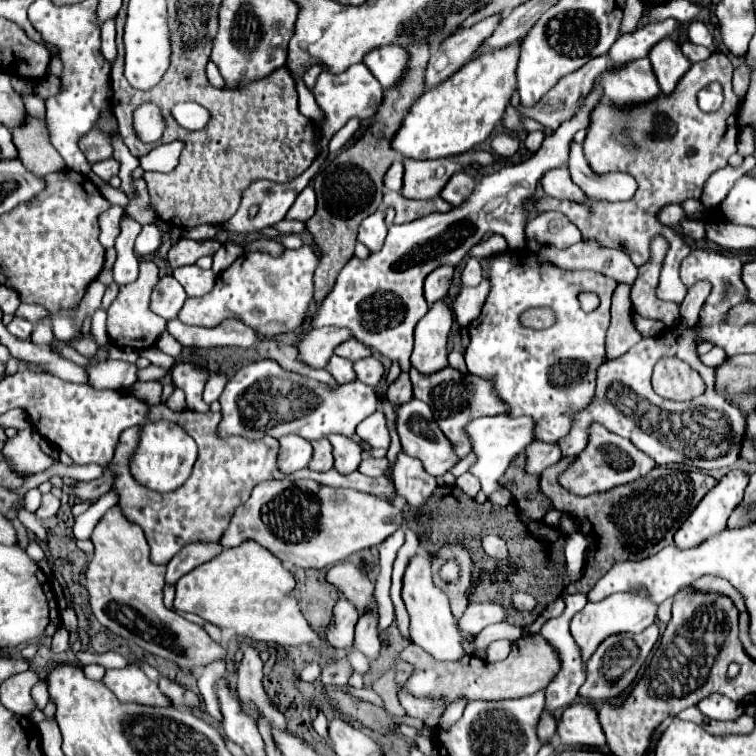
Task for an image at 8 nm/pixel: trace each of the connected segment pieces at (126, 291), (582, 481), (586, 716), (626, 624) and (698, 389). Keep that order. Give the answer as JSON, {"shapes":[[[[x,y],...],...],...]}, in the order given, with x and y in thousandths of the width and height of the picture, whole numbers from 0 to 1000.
{"shapes":[[[[187,345],[187,361],[184,369],[163,377],[157,390],[152,393],[152,398],[144,403],[144,417],[142,417],[142,443],[147,446],[147,451],[157,459],[176,459],[179,464],[189,464],[194,459],[202,459],[210,440],[218,438],[218,422],[213,422],[210,417],[205,417],[197,409],[197,393],[202,388],[202,380],[210,372],[210,353],[202,345]]],[[[782,560],[779,565],[779,586],[774,591],[774,597],[769,597],[761,610],[739,628],[739,639],[755,649],[758,655],[782,655],[790,649],[806,649],[811,644],[835,639],[845,631],[853,631],[861,620],[866,618],[864,607],[858,607],[858,602],[843,597],[829,581],[800,570],[798,562]]],[[[753,933],[737,956],[739,978],[747,988],[800,988],[800,972],[795,967],[790,943],[782,933]]],[[[843,779],[835,784],[806,787],[806,792],[798,792],[795,798],[776,798],[755,819],[755,840],[763,856],[769,858],[769,872],[776,874],[787,864],[790,853],[795,853],[806,840],[853,835],[858,827],[866,824],[866,808],[869,808],[869,800],[858,798],[858,787],[853,787],[851,779]]],[[[874,475],[864,491],[864,515],[893,530],[909,530],[930,520],[930,504],[922,491],[898,475]]]]}

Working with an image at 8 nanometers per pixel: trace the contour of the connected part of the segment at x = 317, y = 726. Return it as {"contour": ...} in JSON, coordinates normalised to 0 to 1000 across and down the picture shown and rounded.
{"contour":[[[421,940],[419,948],[413,955],[417,967],[429,976],[434,976],[435,954],[426,940]]]}

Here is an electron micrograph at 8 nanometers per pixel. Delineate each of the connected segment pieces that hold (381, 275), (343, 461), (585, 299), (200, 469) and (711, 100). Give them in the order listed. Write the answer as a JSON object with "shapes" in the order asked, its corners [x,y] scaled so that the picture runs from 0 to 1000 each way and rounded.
{"shapes":[[[[787,110],[784,126],[779,126],[779,131],[771,136],[769,147],[747,160],[729,181],[721,181],[716,197],[702,205],[697,213],[687,216],[687,218],[673,218],[665,221],[663,226],[639,234],[628,253],[623,255],[623,261],[610,271],[610,274],[599,274],[591,282],[570,282],[565,287],[557,287],[552,292],[536,295],[536,298],[517,298],[512,316],[507,321],[507,327],[499,335],[491,335],[485,343],[472,343],[467,340],[448,361],[440,385],[419,403],[411,427],[414,433],[430,433],[430,430],[443,430],[443,433],[456,433],[464,438],[464,446],[478,451],[480,456],[485,456],[491,464],[504,467],[509,472],[515,472],[517,478],[525,475],[530,480],[533,491],[541,491],[544,480],[541,480],[541,470],[546,464],[546,435],[552,430],[552,425],[567,411],[567,403],[560,393],[560,372],[562,366],[578,356],[581,351],[604,351],[626,324],[631,324],[636,319],[636,313],[649,306],[649,308],[663,308],[671,316],[673,329],[692,329],[692,313],[694,313],[694,292],[700,287],[700,269],[708,261],[708,247],[716,237],[716,231],[731,221],[742,221],[747,218],[747,210],[753,208],[753,189],[758,187],[758,179],[769,171],[769,168],[779,168],[779,152],[782,144],[790,139],[790,134],[798,128],[792,110]]],[[[438,573],[438,575],[433,575],[433,581],[440,589],[440,604],[443,604],[446,623],[451,623],[456,628],[470,623],[470,618],[475,618],[478,607],[480,607],[478,589],[451,573]]],[[[774,385],[774,388],[766,390],[766,403],[769,403],[769,409],[774,414],[779,414],[779,411],[784,411],[792,403],[792,393],[787,388],[782,388],[782,385]]],[[[208,533],[205,538],[198,537],[197,556],[222,556],[237,562],[242,562],[250,575],[261,583],[263,589],[263,607],[255,618],[253,631],[245,636],[242,644],[237,644],[229,652],[205,652],[184,639],[176,639],[176,631],[171,628],[171,602],[181,593],[187,565],[179,563],[167,567],[159,574],[152,604],[142,615],[142,620],[149,626],[152,639],[147,647],[155,649],[157,655],[157,673],[163,681],[189,697],[189,705],[194,710],[194,718],[200,724],[200,742],[221,747],[245,721],[250,718],[284,718],[292,713],[298,697],[303,694],[311,671],[324,665],[329,660],[332,649],[337,642],[358,634],[377,634],[372,623],[366,623],[366,581],[343,581],[343,583],[329,583],[329,581],[292,581],[287,575],[287,560],[290,560],[290,546],[274,544],[274,546],[261,546],[255,542],[242,542],[238,545],[226,544],[214,533]]],[[[944,108],[939,111],[938,115],[933,115],[933,118],[925,120],[925,142],[927,142],[930,147],[935,147],[935,149],[951,144],[956,131],[956,118],[948,108]]]]}

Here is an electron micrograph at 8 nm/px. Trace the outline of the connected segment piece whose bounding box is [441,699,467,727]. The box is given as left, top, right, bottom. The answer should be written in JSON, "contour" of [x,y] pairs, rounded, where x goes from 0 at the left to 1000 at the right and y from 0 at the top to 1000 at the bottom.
{"contour":[[[607,925],[604,930],[594,931],[585,947],[583,959],[586,959],[586,962],[599,959],[599,956],[602,956],[602,954],[608,951],[610,946],[612,946],[615,933],[618,933],[618,927],[610,927],[610,925]]]}

